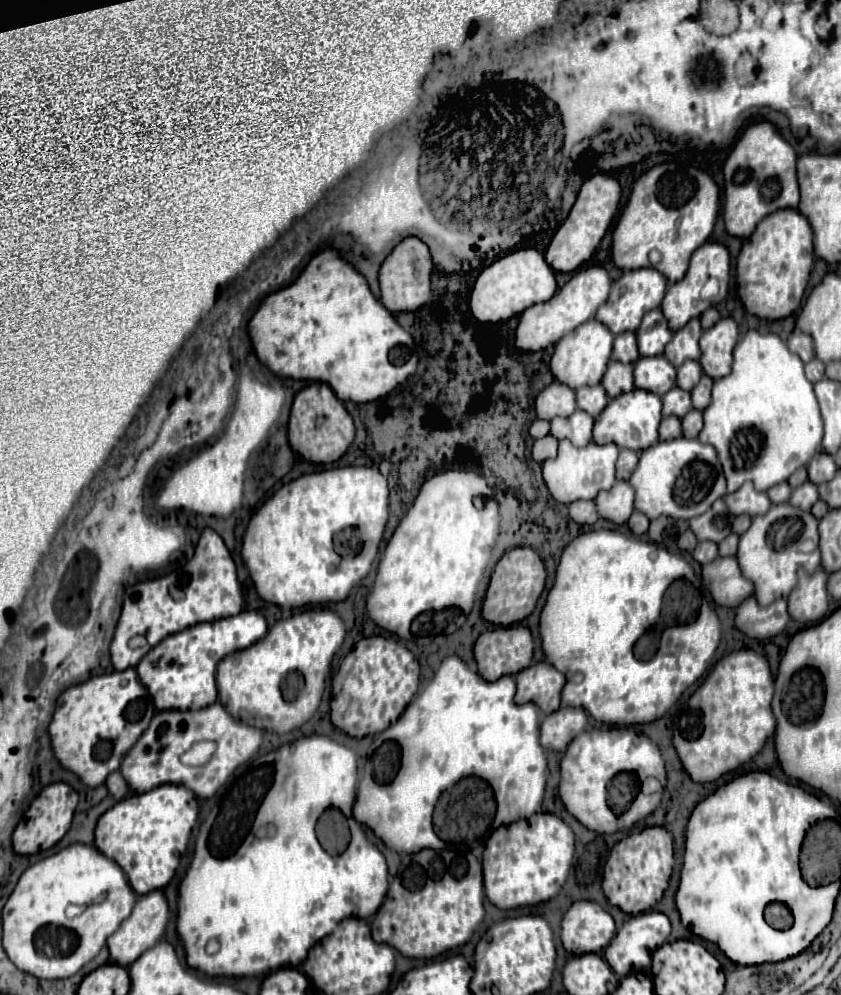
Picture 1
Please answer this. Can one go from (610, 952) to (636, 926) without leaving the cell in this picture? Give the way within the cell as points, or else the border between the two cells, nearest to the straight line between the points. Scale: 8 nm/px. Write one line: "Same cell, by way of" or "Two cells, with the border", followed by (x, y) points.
Same cell, by way of (612, 951), (624, 929)

